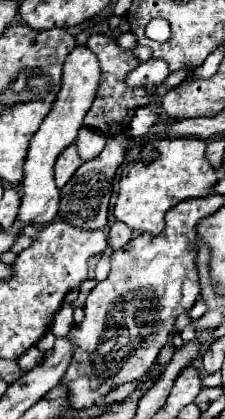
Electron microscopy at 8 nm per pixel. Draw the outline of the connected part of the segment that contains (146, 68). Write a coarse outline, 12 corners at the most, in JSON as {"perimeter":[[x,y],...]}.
{"perimeter":[[164,60],[142,62],[128,86],[156,86],[170,76]]}

